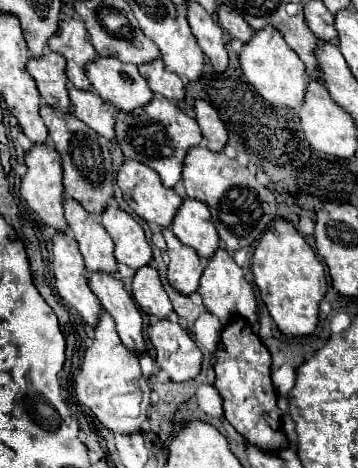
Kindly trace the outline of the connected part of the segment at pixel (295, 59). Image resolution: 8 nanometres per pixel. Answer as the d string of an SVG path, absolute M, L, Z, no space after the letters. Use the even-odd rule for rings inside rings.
M260 29L254 33L252 41L244 45L240 53L240 67L248 83L274 107L298 109L304 103L304 91L308 85L306 67L302 59L286 45L286 41L274 29Z

